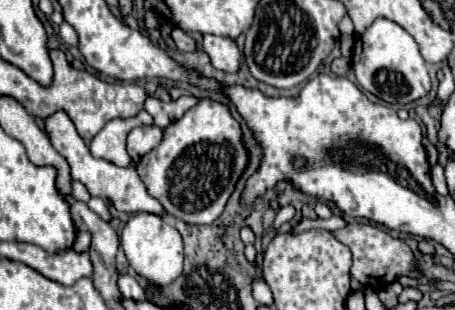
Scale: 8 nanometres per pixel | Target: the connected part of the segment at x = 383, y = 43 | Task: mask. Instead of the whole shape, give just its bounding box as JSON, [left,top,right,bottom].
[352,18,432,104]

